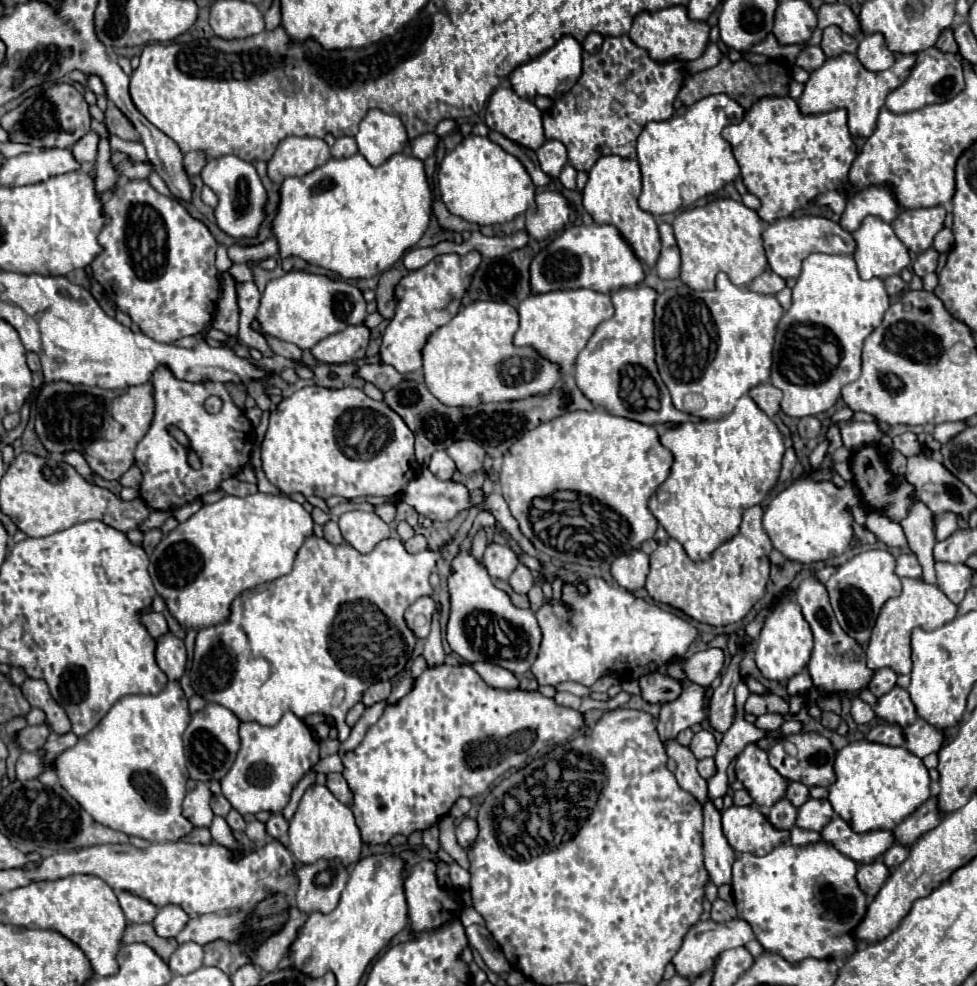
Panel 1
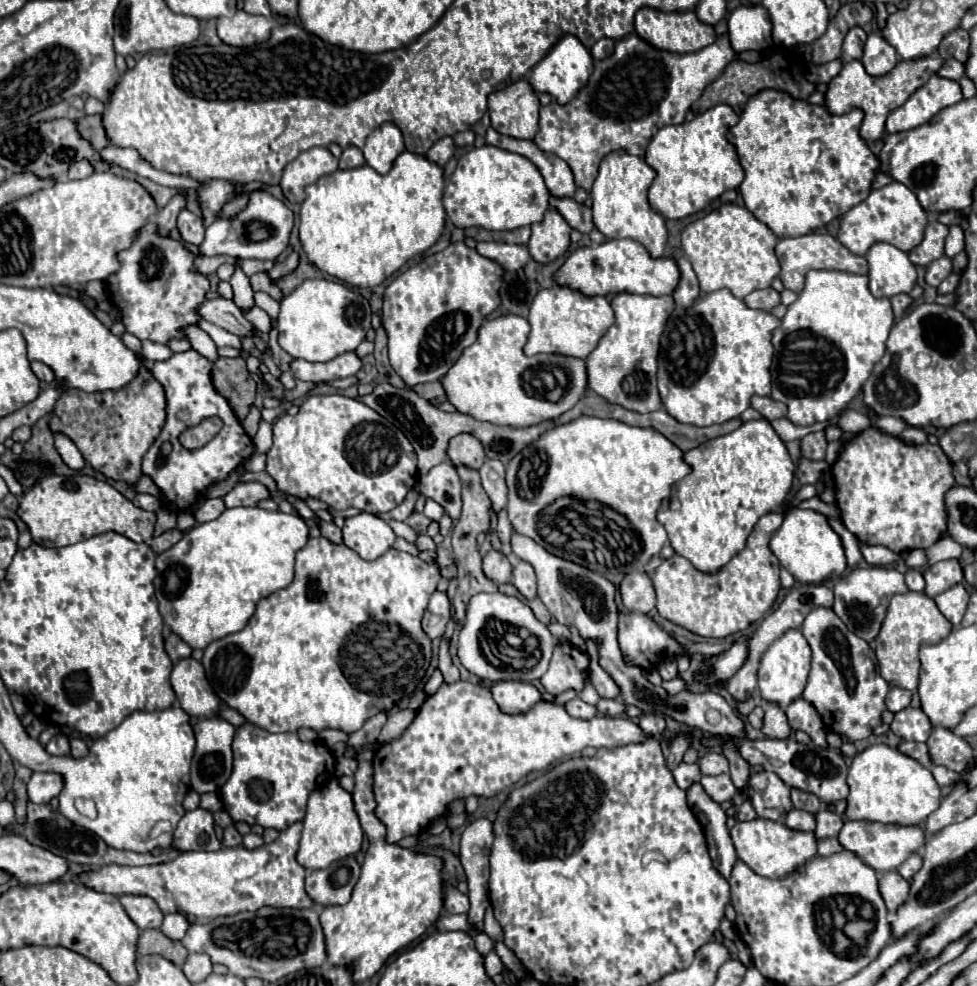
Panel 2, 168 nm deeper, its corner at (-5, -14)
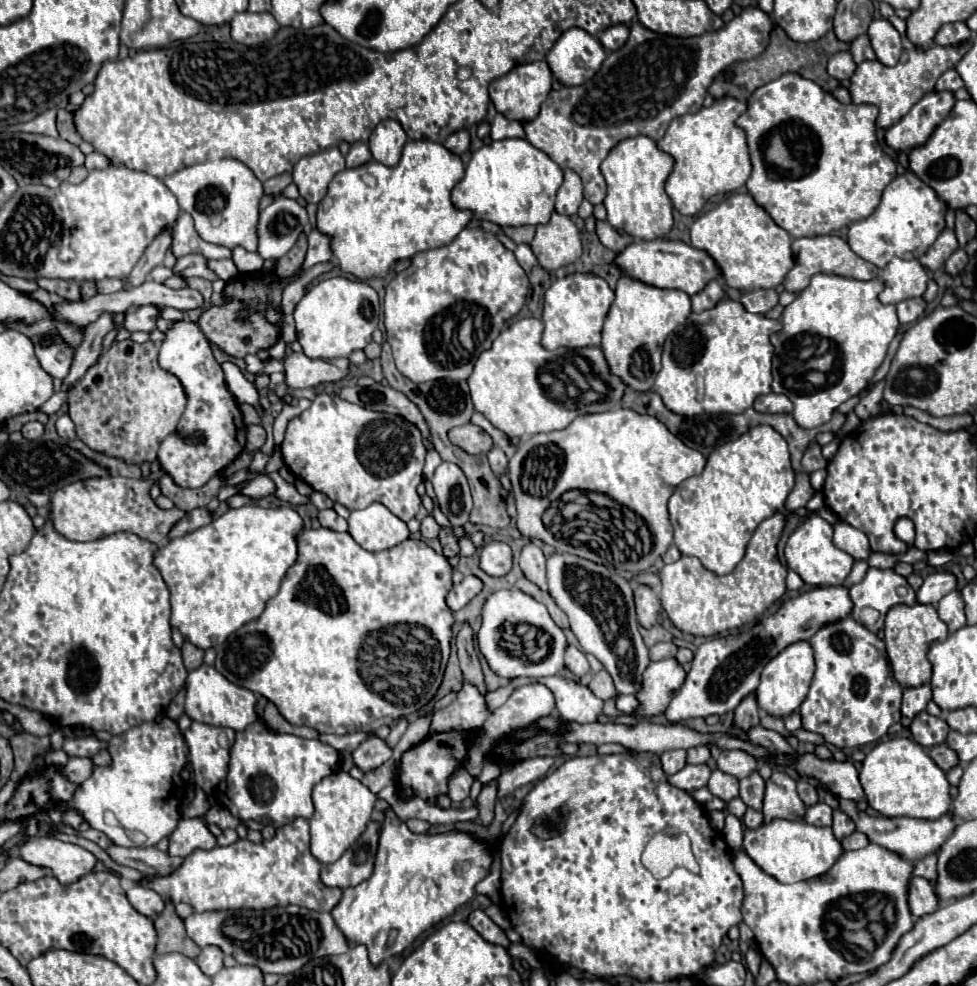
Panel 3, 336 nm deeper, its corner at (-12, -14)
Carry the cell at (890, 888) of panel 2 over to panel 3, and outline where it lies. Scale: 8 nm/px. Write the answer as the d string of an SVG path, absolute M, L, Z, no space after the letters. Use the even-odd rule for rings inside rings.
M912 877L910 887L908 887L908 903L910 903L910 913L914 917L934 913L938 909L938 897L930 881L922 877Z

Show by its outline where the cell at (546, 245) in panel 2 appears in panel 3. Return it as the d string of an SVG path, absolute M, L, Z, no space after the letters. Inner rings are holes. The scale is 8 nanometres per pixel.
M552 213L552 219L546 225L536 227L536 237L530 247L544 269L560 269L582 255L580 229L568 215Z

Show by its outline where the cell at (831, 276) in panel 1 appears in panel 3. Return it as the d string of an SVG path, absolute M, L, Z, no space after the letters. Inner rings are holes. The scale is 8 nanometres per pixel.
M818 273L800 297L784 309L782 331L774 337L776 355L772 391L786 395L794 403L792 415L800 427L812 429L830 421L832 411L840 403L858 395L884 361L888 345L896 337L900 323L896 307L880 303L880 291L882 283L878 279L858 281ZM820 347L826 349L822 357L822 371L826 379L816 379L818 383L814 385L800 377L810 371L810 361L818 359Z

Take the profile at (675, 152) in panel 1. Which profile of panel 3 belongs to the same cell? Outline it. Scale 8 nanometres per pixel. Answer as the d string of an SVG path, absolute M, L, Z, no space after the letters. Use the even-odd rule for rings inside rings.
M734 97L716 99L712 107L702 107L698 113L676 117L666 135L658 141L658 149L674 157L674 169L666 179L664 189L674 209L682 215L696 215L712 195L736 191L748 181L752 163L748 157L746 135L736 127L736 119L744 111L746 103Z

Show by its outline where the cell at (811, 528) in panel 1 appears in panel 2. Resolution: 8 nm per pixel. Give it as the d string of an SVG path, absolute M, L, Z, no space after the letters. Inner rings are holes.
M791 509L783 525L777 529L769 543L773 555L779 559L779 563L799 581L799 583L819 583L833 573L841 575L847 567L843 545L839 535L831 529L827 523L827 517L817 513L817 511L807 511L807 509Z

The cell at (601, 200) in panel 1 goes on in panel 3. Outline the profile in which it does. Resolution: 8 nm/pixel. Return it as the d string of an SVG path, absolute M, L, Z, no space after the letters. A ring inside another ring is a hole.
M644 135L618 143L600 165L608 185L604 199L608 223L614 229L622 229L636 239L652 241L664 237L672 229L672 203L664 191L664 181L670 175L672 167L674 159L662 153L656 143Z

